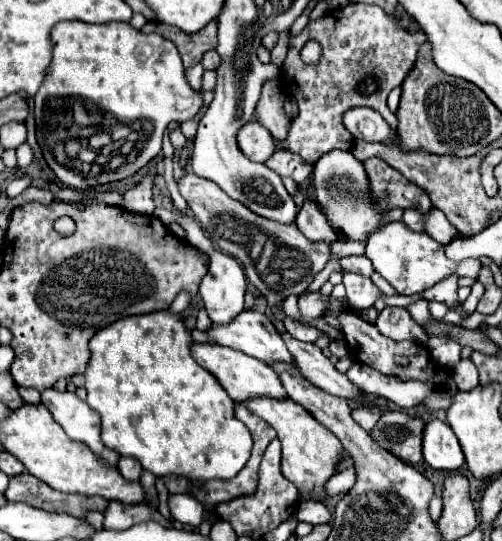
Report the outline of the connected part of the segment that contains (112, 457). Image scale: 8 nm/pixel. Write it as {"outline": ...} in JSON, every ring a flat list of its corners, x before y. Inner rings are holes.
{"outline":[[48,388,42,392,42,404,50,410,52,418,60,422,64,432,78,442,84,442,100,460,108,462,110,466,118,466,120,454,104,448,100,442,100,416,82,402,74,392,58,392]]}

